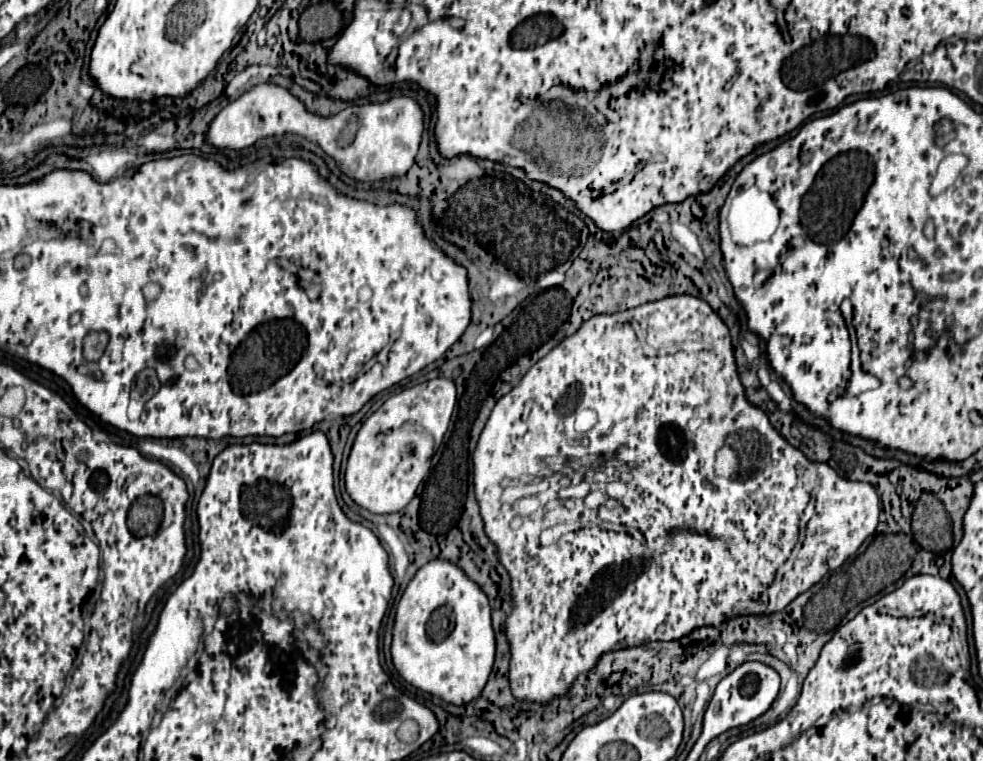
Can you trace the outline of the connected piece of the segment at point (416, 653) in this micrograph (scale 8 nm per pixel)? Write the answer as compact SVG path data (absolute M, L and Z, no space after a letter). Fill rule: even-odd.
M447 559L425 563L397 605L391 655L407 683L447 703L463 705L481 695L495 659L491 607L483 589Z

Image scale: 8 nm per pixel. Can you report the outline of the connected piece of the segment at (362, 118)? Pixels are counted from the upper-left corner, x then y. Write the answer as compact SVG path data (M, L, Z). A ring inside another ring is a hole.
M261 83L221 109L211 123L207 141L219 149L243 149L267 135L297 133L319 143L349 177L357 181L375 181L383 177L399 177L409 171L423 137L423 121L425 113L421 105L407 95L391 97L385 103L353 103L335 115L323 117L307 111L305 103L287 87Z

